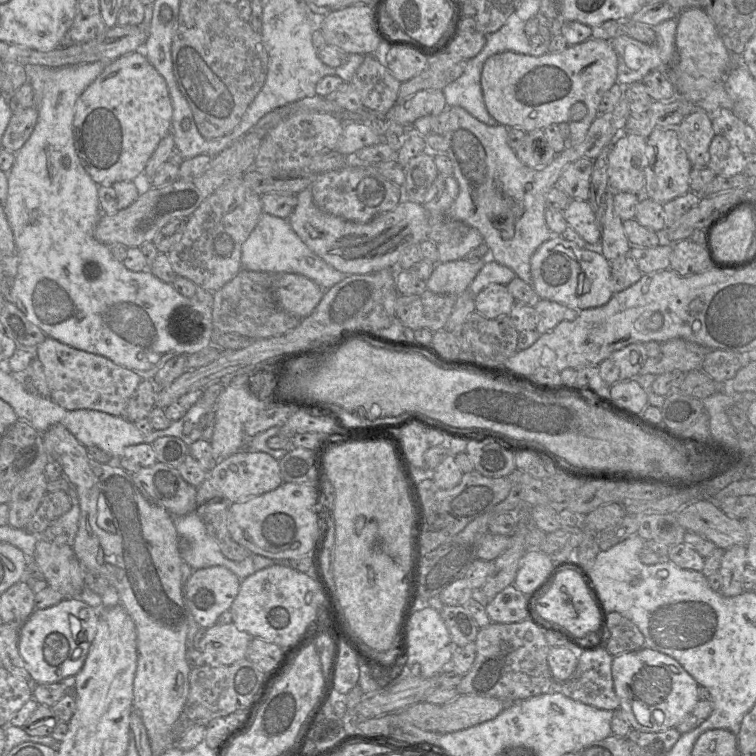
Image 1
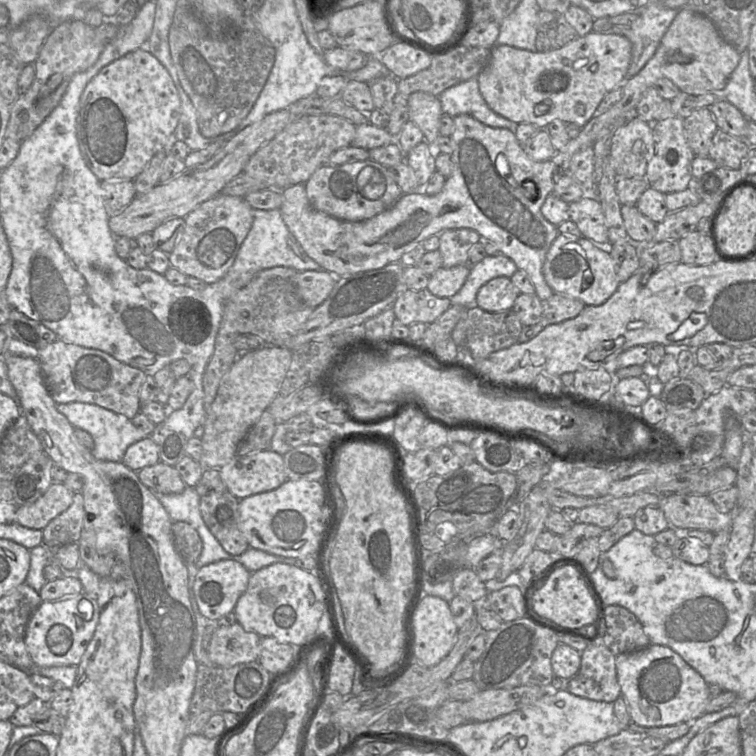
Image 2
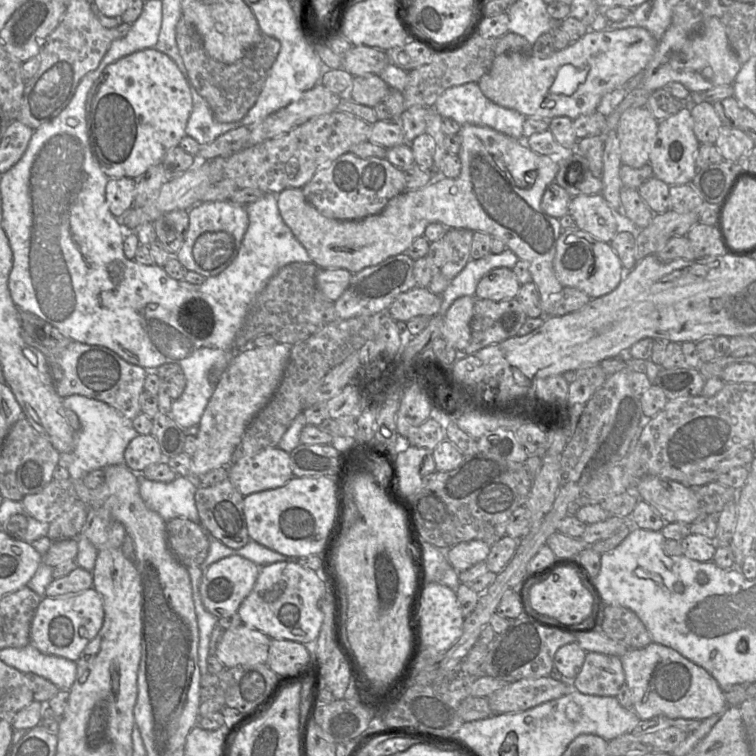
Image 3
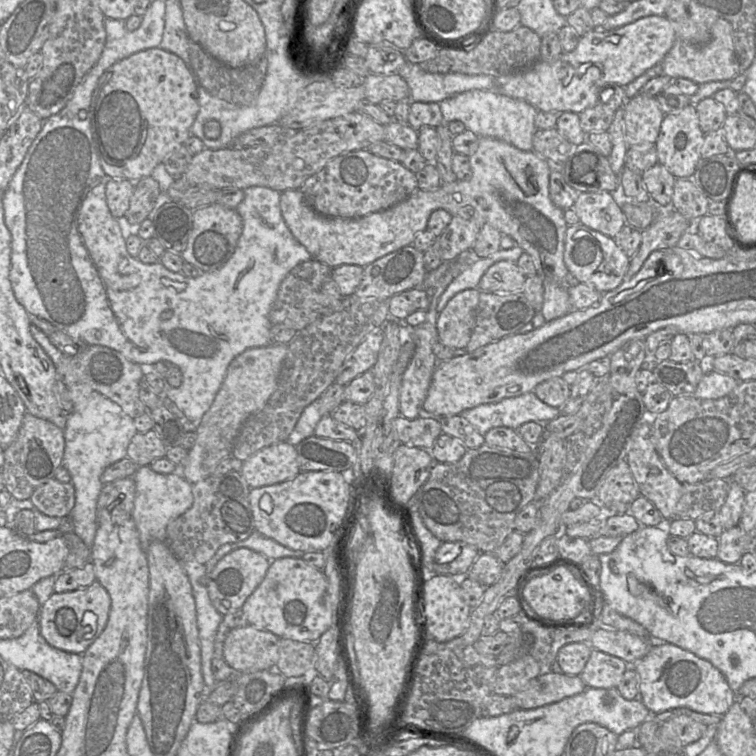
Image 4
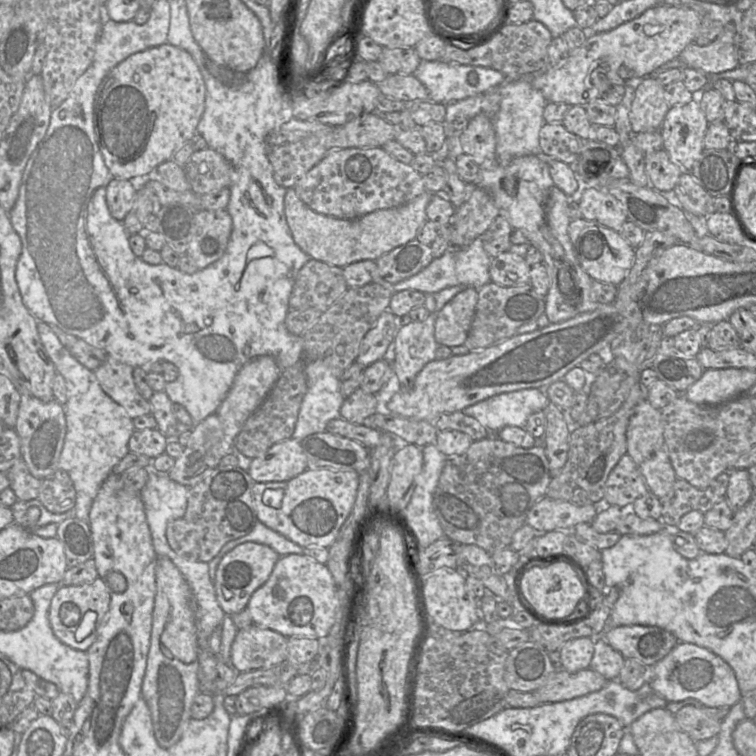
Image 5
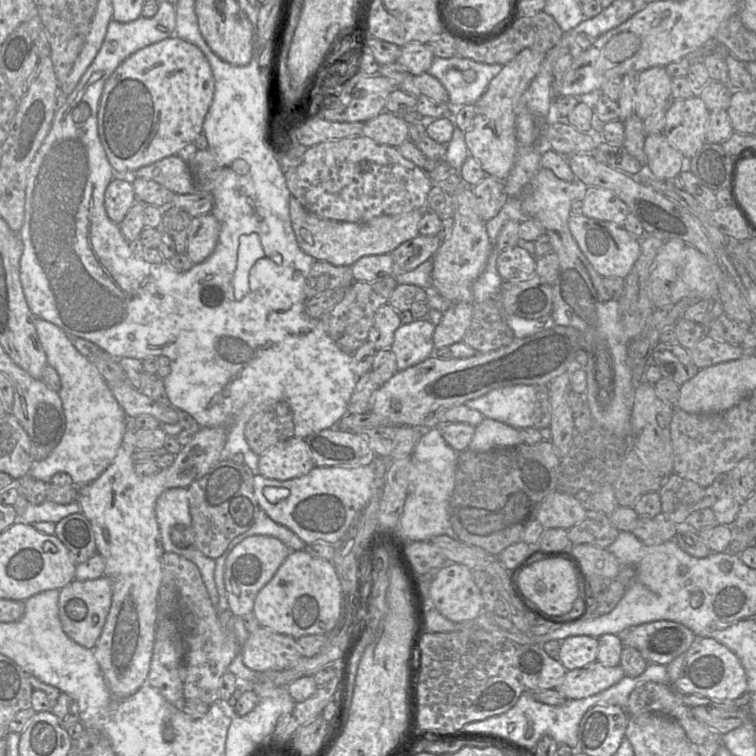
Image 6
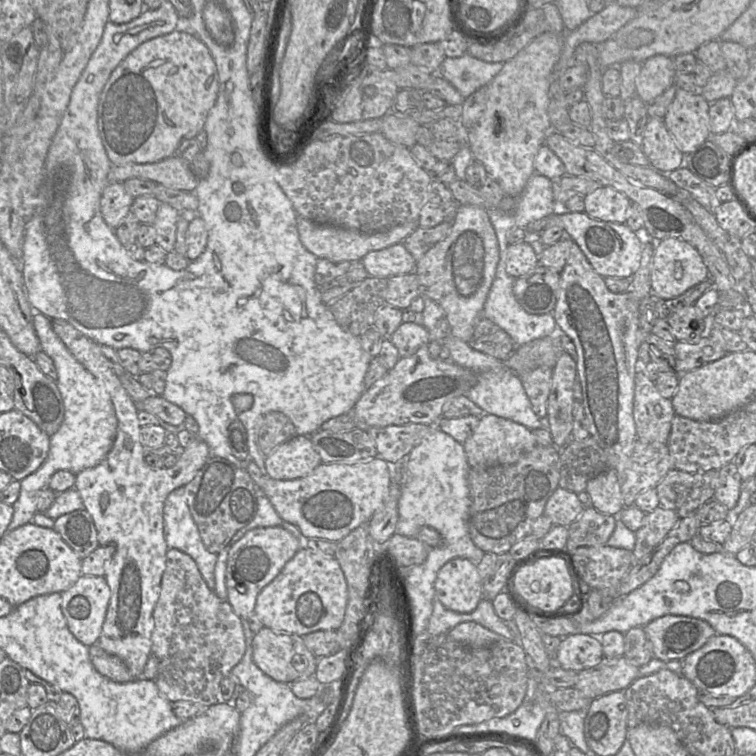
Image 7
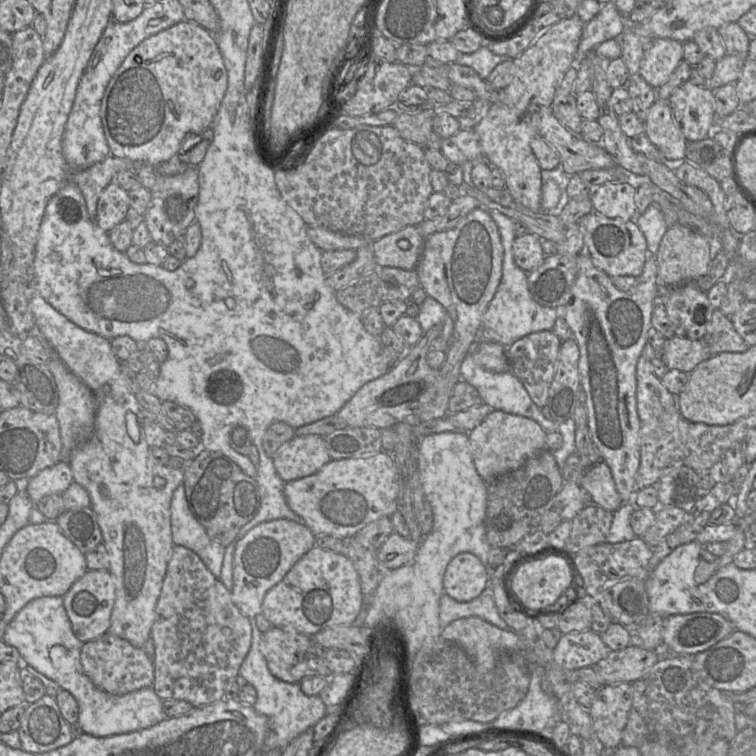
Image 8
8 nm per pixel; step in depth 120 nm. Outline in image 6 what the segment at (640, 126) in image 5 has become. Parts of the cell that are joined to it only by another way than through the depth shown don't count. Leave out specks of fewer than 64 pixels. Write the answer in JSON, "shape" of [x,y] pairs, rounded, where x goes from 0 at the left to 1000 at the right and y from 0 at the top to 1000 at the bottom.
{"shape":[[[866,87],[845,97],[839,127],[839,151],[848,159],[882,144],[889,134],[889,103],[881,90]]]}

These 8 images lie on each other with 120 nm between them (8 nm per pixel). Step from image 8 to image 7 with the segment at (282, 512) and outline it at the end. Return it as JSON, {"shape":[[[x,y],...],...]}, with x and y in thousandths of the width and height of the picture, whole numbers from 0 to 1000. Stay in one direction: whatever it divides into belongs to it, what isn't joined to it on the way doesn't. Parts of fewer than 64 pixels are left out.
{"shape":[[[340,643],[340,677],[335,688],[325,694],[324,697],[316,700],[306,712],[304,721],[308,722],[316,713],[319,713],[328,702],[341,698],[341,697],[360,697],[360,696],[372,696],[381,701],[385,706],[398,714],[402,713],[397,700],[373,687],[369,680],[365,677],[360,665],[351,655],[347,647]]]}

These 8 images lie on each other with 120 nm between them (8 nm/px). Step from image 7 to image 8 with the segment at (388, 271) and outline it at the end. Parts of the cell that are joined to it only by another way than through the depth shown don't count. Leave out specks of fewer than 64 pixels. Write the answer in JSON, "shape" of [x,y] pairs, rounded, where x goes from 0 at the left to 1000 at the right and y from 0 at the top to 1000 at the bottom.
{"shape":[[[548,298],[492,320],[496,345],[501,353],[522,353],[534,357],[550,356],[558,336],[562,316]]]}

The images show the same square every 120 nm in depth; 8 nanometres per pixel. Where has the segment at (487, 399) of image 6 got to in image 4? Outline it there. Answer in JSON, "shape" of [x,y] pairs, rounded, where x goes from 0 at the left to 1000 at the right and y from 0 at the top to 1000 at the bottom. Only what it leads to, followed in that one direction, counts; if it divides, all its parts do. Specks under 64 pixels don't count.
{"shape":[[[702,517],[657,533],[632,536],[608,549],[642,577],[655,565],[685,569],[692,561],[702,557],[721,562],[741,548],[741,540],[720,533]]]}

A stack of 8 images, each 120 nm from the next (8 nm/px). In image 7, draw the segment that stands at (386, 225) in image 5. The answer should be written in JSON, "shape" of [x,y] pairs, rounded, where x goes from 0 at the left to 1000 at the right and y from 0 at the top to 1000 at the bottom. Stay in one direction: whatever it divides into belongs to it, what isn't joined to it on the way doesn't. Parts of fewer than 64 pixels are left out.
{"shape":[[[393,286],[393,303],[401,325],[419,341],[427,341],[440,347],[478,345],[491,332],[504,331],[533,320],[553,300],[553,292],[544,292],[528,296],[511,306],[475,307],[454,300],[417,295],[402,287]]]}

